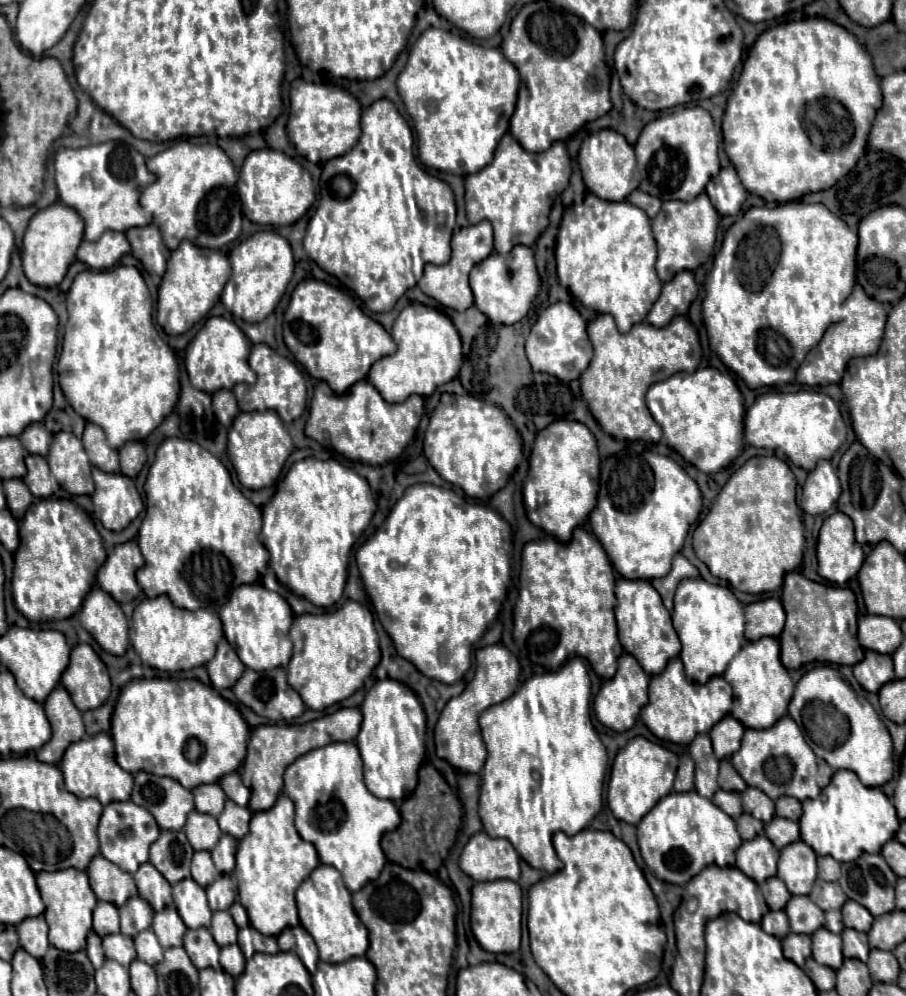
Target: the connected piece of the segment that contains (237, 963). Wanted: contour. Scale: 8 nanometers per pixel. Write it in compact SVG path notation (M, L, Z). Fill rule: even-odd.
M239 945L223 947L220 956L220 964L231 977L239 977L239 975L243 973L243 967L245 967L245 957L243 957Z

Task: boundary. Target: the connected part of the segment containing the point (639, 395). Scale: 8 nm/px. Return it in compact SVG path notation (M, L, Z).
M601 314L589 321L587 335L593 343L593 359L581 375L581 395L593 417L601 429L615 439L657 443L661 439L661 427L647 411L645 393L649 385L657 381L663 381L679 371L695 371L699 367L701 347L695 327L687 317L679 315L665 327L637 323L629 333L619 333L613 317Z

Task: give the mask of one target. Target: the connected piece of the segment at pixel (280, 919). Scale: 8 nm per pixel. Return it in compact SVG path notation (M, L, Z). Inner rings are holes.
M281 795L271 809L253 813L249 833L239 839L237 867L233 871L239 883L239 901L249 915L249 923L263 935L275 937L283 929L299 923L295 891L299 883L319 865L315 847L299 837L293 817L293 801L287 795Z

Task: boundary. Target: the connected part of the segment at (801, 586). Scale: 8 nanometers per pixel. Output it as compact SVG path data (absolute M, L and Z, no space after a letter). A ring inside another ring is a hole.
M791 571L785 575L783 581L781 603L787 613L787 621L779 637L779 643L781 643L781 659L787 669L797 669L809 661L855 665L863 659L865 649L857 641L856 596L851 589L815 583L805 575L801 575L799 571Z

